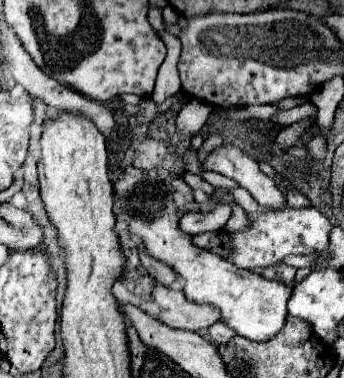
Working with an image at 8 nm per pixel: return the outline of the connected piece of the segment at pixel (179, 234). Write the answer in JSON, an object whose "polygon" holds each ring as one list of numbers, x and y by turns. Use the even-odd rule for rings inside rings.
{"polygon":[[115,173,115,193,119,195,119,205,125,209,125,215,117,215,127,221,133,235,141,239,145,251,171,265,185,279,185,295,195,303,209,303,221,309,221,321,225,321,231,329,251,341,269,341,279,333,287,321,287,301,293,293,297,281,305,279,311,269,299,269,293,285,285,285,281,281,269,281,257,273,241,269,231,261,199,249,191,243,191,235,185,235,179,227,171,223,171,215,177,213,177,205,171,199,171,207,165,207,165,183,153,175,137,175,137,173]]}

